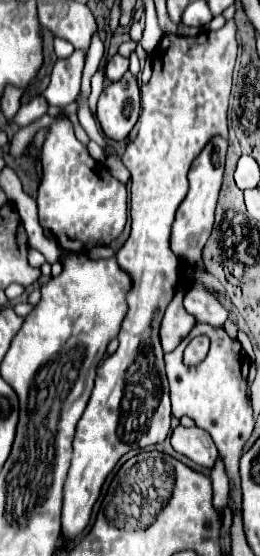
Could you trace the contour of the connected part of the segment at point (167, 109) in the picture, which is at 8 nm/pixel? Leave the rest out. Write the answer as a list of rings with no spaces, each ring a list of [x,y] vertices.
[[[228,20],[224,28],[216,32],[200,32],[196,38],[186,36],[164,36],[158,48],[152,54],[152,78],[142,84],[142,112],[138,118],[138,134],[126,144],[122,156],[124,166],[130,170],[130,202],[132,202],[132,232],[126,244],[118,250],[116,260],[120,270],[130,276],[130,290],[126,296],[128,312],[124,316],[118,350],[110,354],[98,368],[96,384],[90,396],[90,402],[78,420],[74,436],[74,456],[72,466],[64,484],[64,506],[62,506],[62,532],[66,538],[78,536],[90,522],[90,512],[100,496],[100,488],[106,476],[112,472],[116,462],[128,450],[144,450],[148,446],[160,444],[170,432],[170,398],[168,398],[168,378],[164,374],[164,352],[158,340],[160,318],[164,316],[166,306],[174,298],[174,288],[178,282],[178,258],[168,246],[170,228],[174,222],[176,208],[186,198],[188,192],[188,170],[192,160],[204,150],[204,146],[214,136],[228,138],[228,98],[232,88],[232,70],[236,62],[236,24]]]

